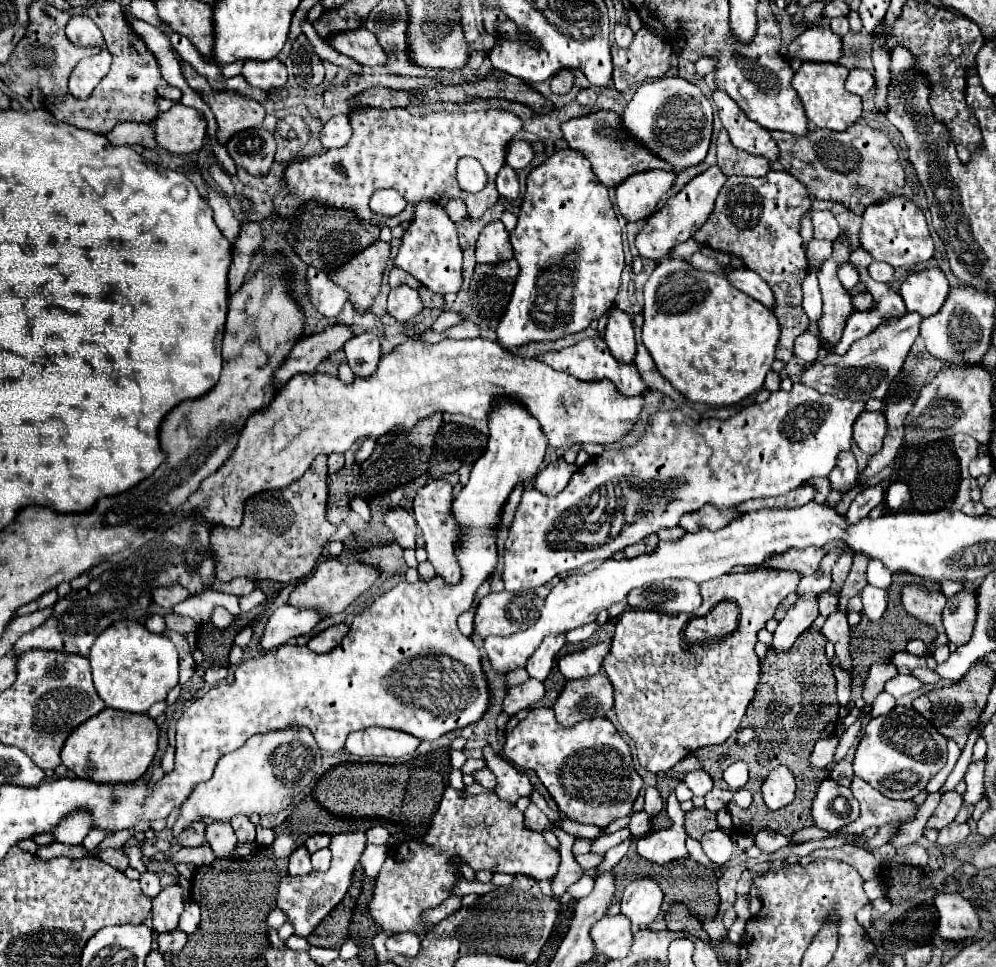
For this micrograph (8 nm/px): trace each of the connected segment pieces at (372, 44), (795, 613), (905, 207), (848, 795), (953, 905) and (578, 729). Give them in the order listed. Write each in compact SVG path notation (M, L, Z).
M365 28L333 32L329 38L325 38L325 42L333 50L353 58L355 62L363 66L383 66L385 64L385 52L377 48L377 40L373 40L373 36L365 32Z
M801 594L797 602L787 610L785 618L779 622L775 634L773 634L773 648L777 652L787 652L789 646L795 642L795 638L809 628L819 614L819 604L815 594Z
M889 198L881 204L871 204L863 214L859 244L863 250L871 254L873 260L887 262L894 268L921 264L933 258L933 252L935 252L925 214L917 204L913 204L907 198Z
M825 778L819 784L811 812L817 828L835 832L845 824L851 824L857 820L859 802L855 800L849 788L837 784L833 778Z
M937 894L935 908L939 912L939 936L949 942L973 938L979 932L977 910L959 894Z
M531 708L531 710L521 710L509 718L507 728L505 728L505 740L507 742L505 742L503 754L507 756L507 760L523 770L533 770L543 782L543 786L549 790L553 800L557 802L559 810L569 820L605 828L613 820L631 814L633 802L639 796L643 780L633 768L631 750L627 742L621 738L621 734L611 724L611 720L607 718L583 720L581 724L575 724L573 728L561 728L551 708Z

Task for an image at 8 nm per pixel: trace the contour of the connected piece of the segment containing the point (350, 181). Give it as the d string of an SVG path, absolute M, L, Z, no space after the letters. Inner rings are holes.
M363 108L351 112L349 118L353 136L343 148L329 150L321 156L309 156L303 162L295 162L285 168L287 186L275 198L281 220L293 220L293 212L299 204L317 200L319 204L355 210L361 220L371 224L397 226L413 218L413 204L425 196L433 196L433 200L437 200L437 196L463 198L469 218L477 220L497 202L495 178L499 168L505 164L505 148L509 140L521 130L521 120L503 110L467 114L437 112L415 118L403 108L393 108L383 110L377 118L377 108ZM465 156L479 160L483 170L487 170L487 186L477 194L461 190L455 178L457 162ZM379 188L397 190L407 200L407 208L397 216L373 214L369 200Z

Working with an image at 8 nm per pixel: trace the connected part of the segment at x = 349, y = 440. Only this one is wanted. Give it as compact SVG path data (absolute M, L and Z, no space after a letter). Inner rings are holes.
M475 338L475 340L441 340L437 344L427 342L413 342L407 340L399 346L395 346L389 354L383 354L377 366L377 372L363 378L355 376L351 384L345 384L339 376L333 374L297 374L285 388L279 390L279 394L271 400L269 408L265 412L257 412L249 416L245 428L239 434L239 442L233 450L233 454L227 458L227 462L207 476L201 482L201 488L193 494L193 512L201 512L201 518L213 528L213 526L225 526L225 528L237 528L243 520L243 504L253 492L263 492L267 488L283 488L289 486L293 480L299 480L299 476L305 474L309 464L319 454L333 454L333 452L345 452L351 448L351 444L359 438L371 436L379 438L381 434L389 432L395 426L411 428L419 420L431 416L433 412L447 412L447 414L465 414L469 418L487 418L489 410L493 408L493 402L499 396L513 396L515 400L521 400L533 416L541 422L541 428L547 436L549 448L569 448L575 442L593 442L593 444L613 444L621 438L625 438L633 426L639 420L639 414L645 406L645 400L641 394L637 396L623 396L619 390L615 390L611 380L579 380L567 372L553 370L551 366L537 362L537 360L525 360L513 352L503 350L497 342Z

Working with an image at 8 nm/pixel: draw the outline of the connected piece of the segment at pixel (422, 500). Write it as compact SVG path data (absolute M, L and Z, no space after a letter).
M445 478L425 484L413 500L413 514L415 514L417 526L423 532L425 550L429 554L429 562L433 564L437 576L441 576L445 580L445 584L459 584L461 582L461 568L455 558L459 532L457 532L457 520L453 516L453 484Z

